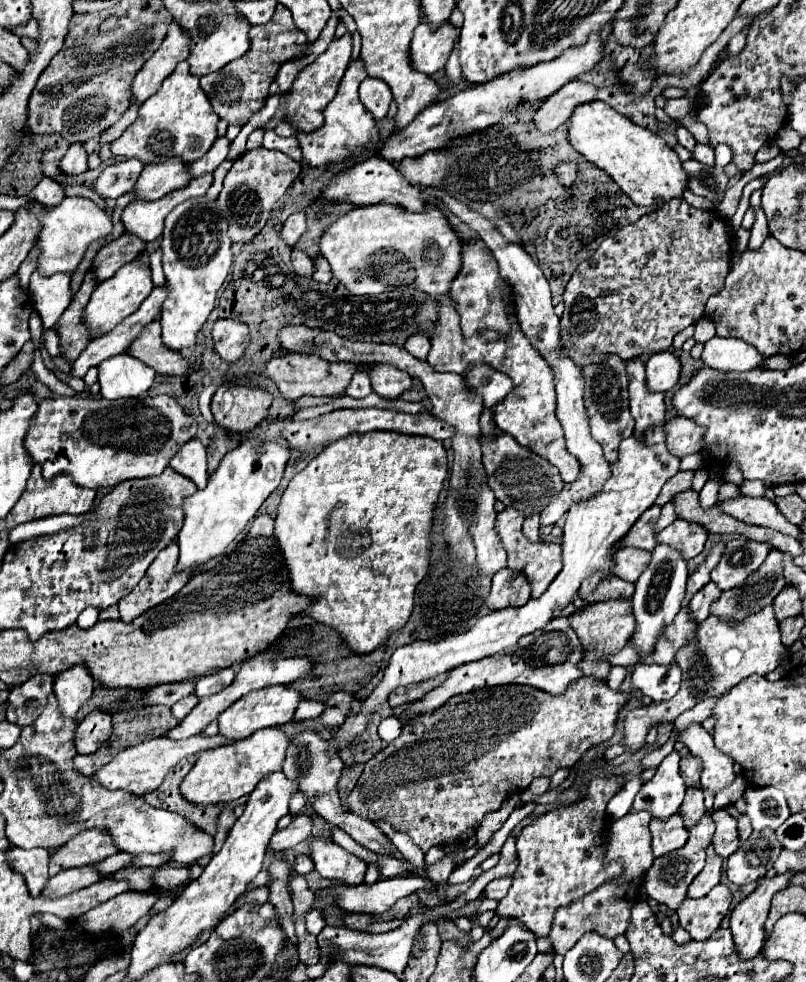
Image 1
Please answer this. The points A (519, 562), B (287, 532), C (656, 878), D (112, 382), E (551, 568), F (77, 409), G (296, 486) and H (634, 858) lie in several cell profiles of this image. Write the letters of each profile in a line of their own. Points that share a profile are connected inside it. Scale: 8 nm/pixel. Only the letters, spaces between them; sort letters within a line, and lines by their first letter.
A E
B G
C
D
F
H

